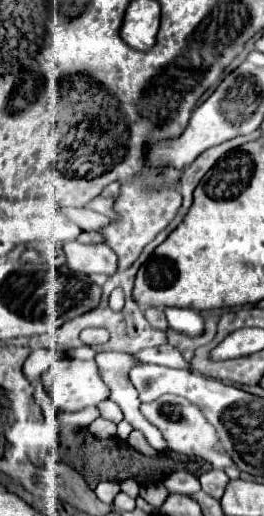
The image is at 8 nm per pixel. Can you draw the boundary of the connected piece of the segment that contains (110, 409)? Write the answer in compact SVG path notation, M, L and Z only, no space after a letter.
M104 400L102 404L98 404L100 416L106 420L112 420L114 424L118 424L122 420L122 410L112 402L112 400Z

